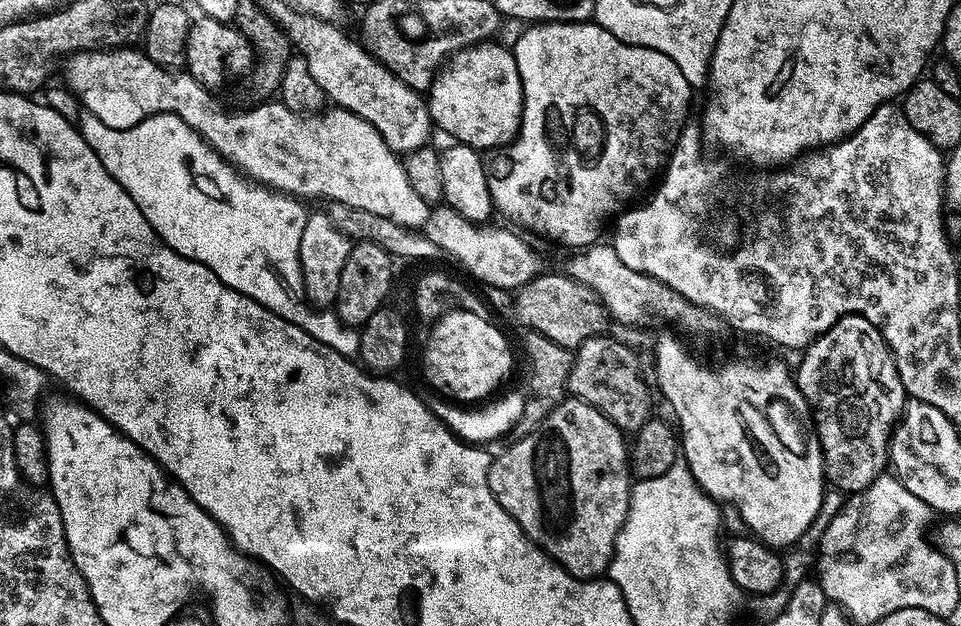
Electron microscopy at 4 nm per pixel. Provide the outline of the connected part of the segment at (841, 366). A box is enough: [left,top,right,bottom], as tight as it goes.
[794,316,906,494]

